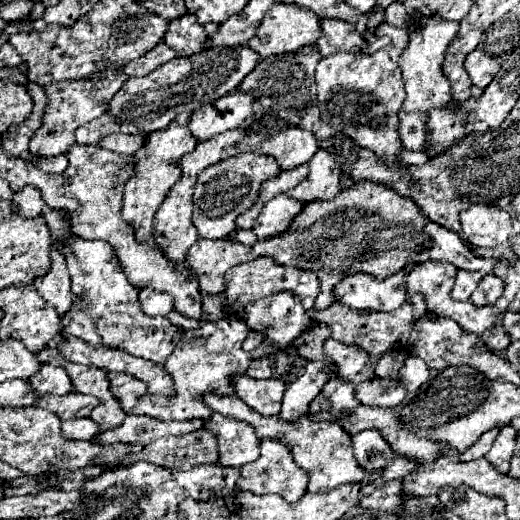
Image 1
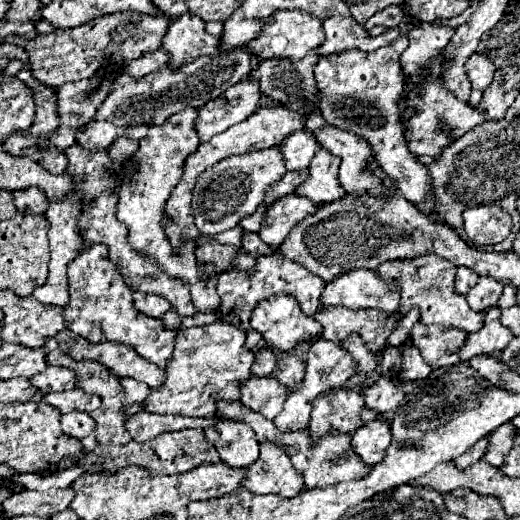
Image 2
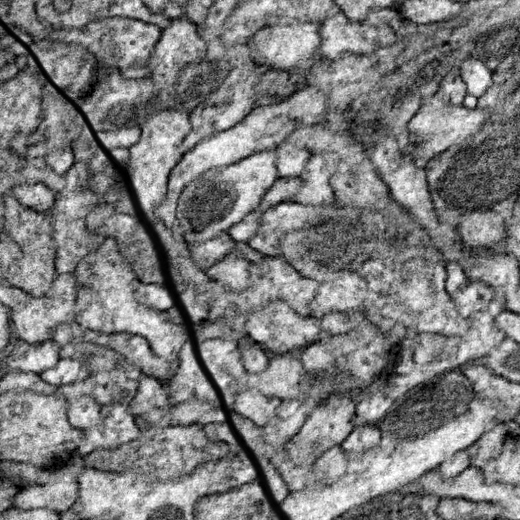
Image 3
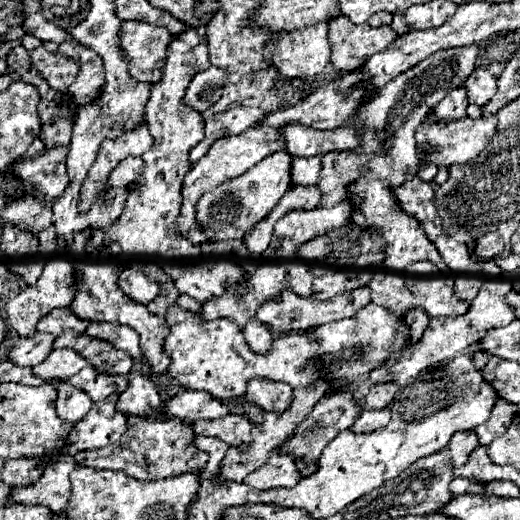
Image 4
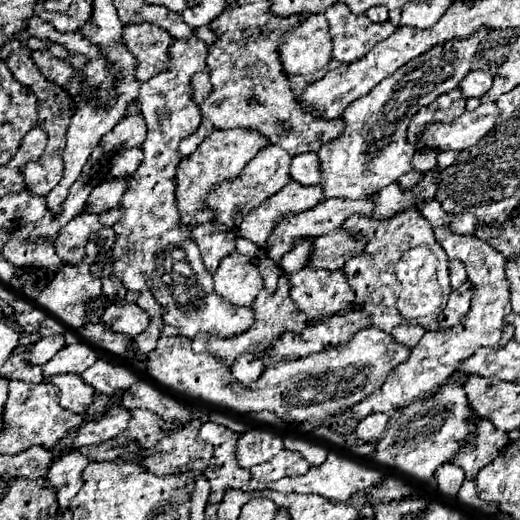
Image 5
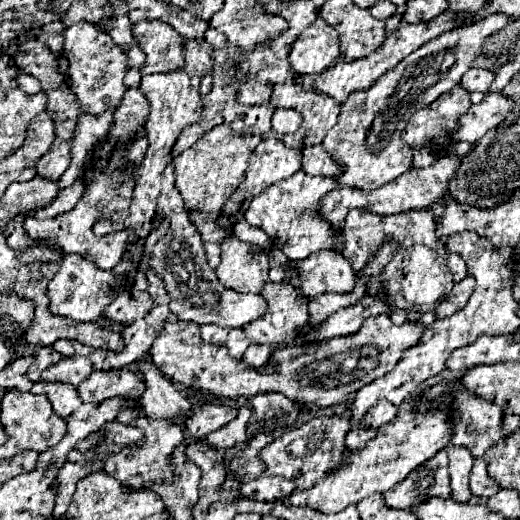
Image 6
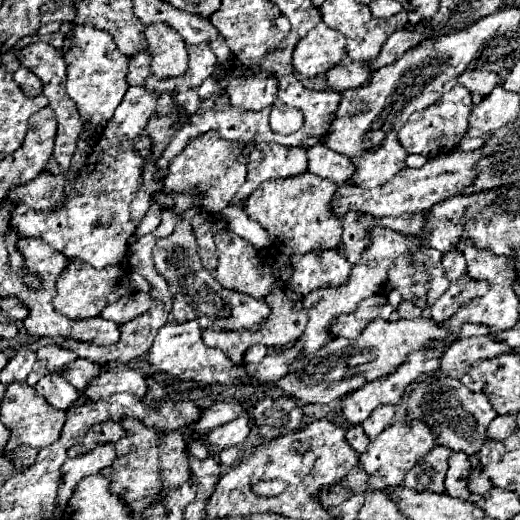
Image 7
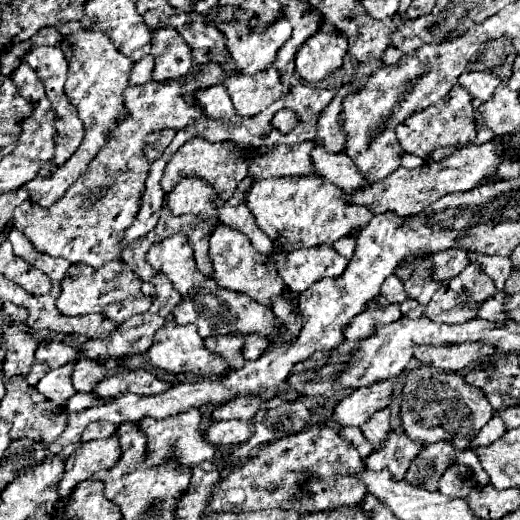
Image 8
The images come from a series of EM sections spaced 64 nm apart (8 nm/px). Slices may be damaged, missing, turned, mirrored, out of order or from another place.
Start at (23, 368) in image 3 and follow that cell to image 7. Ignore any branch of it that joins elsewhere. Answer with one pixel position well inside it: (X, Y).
(51, 359)

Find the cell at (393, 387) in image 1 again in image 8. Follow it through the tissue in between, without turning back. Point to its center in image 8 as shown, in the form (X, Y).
(378, 429)

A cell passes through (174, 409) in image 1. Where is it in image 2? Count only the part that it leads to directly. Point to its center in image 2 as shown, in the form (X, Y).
(210, 364)

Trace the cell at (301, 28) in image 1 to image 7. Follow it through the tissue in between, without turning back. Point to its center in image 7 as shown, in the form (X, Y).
(321, 51)

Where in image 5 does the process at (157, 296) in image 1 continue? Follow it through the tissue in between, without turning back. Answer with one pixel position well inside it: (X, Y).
(121, 317)

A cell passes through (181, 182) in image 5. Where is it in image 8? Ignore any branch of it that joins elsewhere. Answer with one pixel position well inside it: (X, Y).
(223, 164)

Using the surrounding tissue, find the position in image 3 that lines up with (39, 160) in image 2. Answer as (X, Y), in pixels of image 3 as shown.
(44, 157)

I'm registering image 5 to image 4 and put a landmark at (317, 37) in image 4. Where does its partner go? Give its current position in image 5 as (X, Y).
(315, 30)

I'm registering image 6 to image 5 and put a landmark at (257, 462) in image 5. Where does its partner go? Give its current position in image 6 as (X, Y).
(247, 480)

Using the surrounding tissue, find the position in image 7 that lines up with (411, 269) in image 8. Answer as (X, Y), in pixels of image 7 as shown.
(411, 269)

